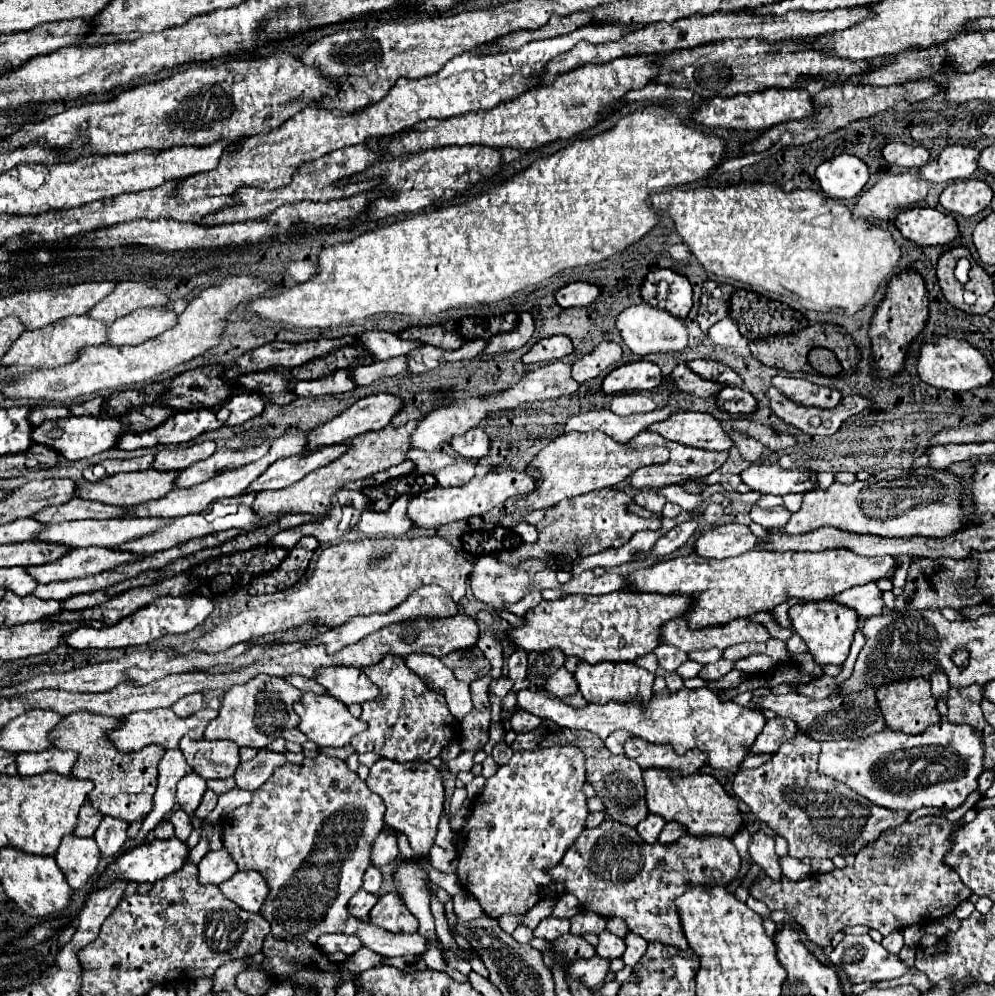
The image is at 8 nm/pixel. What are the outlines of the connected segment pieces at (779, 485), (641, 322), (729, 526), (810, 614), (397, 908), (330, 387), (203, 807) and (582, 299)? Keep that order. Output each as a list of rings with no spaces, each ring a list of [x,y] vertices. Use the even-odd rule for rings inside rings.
[[[750,465],[740,473],[742,483],[746,483],[752,491],[786,495],[786,493],[802,493],[812,489],[810,471],[796,469],[786,471],[778,465]]]
[[[640,303],[634,307],[624,309],[618,319],[616,327],[624,339],[624,343],[630,347],[632,353],[636,355],[650,355],[650,353],[668,353],[668,351],[684,351],[688,347],[688,327],[684,325],[682,319],[650,307],[648,303]]]
[[[722,523],[718,527],[708,529],[694,545],[694,551],[700,557],[734,557],[742,555],[744,551],[752,551],[758,547],[758,537],[750,531],[748,525],[740,523]]]
[[[818,601],[818,603],[802,603],[790,609],[792,631],[804,639],[808,645],[808,653],[814,657],[818,665],[842,665],[848,657],[854,633],[858,629],[858,615],[832,601]]]
[[[386,893],[378,899],[378,903],[370,911],[370,923],[376,927],[382,927],[392,933],[416,933],[418,919],[410,915],[410,911],[404,907],[402,899],[396,893]]]
[[[350,369],[346,371],[334,371],[334,375],[326,375],[322,379],[312,379],[312,381],[298,381],[296,385],[292,385],[292,391],[298,397],[320,397],[320,395],[332,395],[332,393],[346,393],[346,391],[354,391],[356,383],[350,375]]]
[[[206,791],[206,795],[202,797],[202,803],[200,803],[200,807],[198,807],[198,811],[196,811],[196,815],[200,817],[200,819],[204,819],[214,807],[216,807],[216,801],[218,801],[218,795],[214,793],[214,791]]]
[[[574,281],[574,283],[568,283],[566,287],[562,287],[556,293],[556,301],[564,309],[568,309],[568,307],[584,307],[584,305],[594,303],[600,293],[602,293],[602,287],[598,287],[598,285],[584,283],[584,281]]]

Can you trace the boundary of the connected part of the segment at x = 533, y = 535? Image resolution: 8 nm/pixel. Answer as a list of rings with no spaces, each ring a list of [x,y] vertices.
[[[521,522],[516,526],[512,527],[524,542],[535,543],[538,538],[538,533],[535,525],[531,525],[525,522]]]

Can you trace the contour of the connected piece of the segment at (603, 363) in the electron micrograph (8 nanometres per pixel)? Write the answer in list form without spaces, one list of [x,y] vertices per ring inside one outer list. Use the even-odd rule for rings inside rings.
[[[606,341],[608,345],[598,345],[592,353],[584,355],[582,359],[578,359],[572,367],[572,377],[578,383],[584,383],[600,373],[604,373],[608,367],[616,365],[622,357],[622,347],[614,341]],[[612,343],[612,345],[610,345]]]

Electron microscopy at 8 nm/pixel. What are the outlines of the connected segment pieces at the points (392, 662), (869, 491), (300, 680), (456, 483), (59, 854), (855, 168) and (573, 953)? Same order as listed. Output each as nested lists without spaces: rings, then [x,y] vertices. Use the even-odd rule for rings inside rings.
[[[386,655],[378,665],[366,667],[366,675],[380,687],[380,695],[374,701],[362,703],[360,719],[368,727],[350,741],[358,753],[374,751],[398,763],[426,763],[438,757],[442,747],[460,733],[460,725],[450,715],[444,695],[428,689],[422,679],[406,667],[402,657]]]
[[[930,467],[886,469],[866,481],[852,485],[832,483],[828,489],[808,491],[802,507],[790,517],[784,531],[802,535],[830,525],[850,533],[870,533],[880,537],[946,537],[966,525],[966,513],[960,505],[962,485],[956,475]]]
[[[288,675],[286,681],[292,683],[296,689],[300,689],[300,691],[304,691],[304,693],[306,693],[306,691],[326,693],[326,689],[324,689],[316,679],[306,679],[306,677],[302,677],[302,675]]]
[[[456,459],[454,465],[436,471],[434,477],[438,479],[438,485],[442,487],[460,487],[466,485],[474,477],[474,461],[468,459]]]
[[[68,835],[62,839],[54,857],[68,885],[72,889],[80,889],[94,877],[100,861],[100,851],[94,839],[80,839],[76,835]]]
[[[838,155],[816,169],[816,179],[830,199],[852,199],[868,183],[868,167],[856,155]]]
[[[572,933],[558,937],[558,939],[554,941],[554,945],[556,945],[556,953],[564,953],[564,955],[566,955],[564,967],[568,967],[568,963],[570,963],[572,959],[578,959],[578,957],[588,959],[588,957],[596,955],[594,947],[592,947],[584,937],[578,937],[578,935],[572,935]]]

